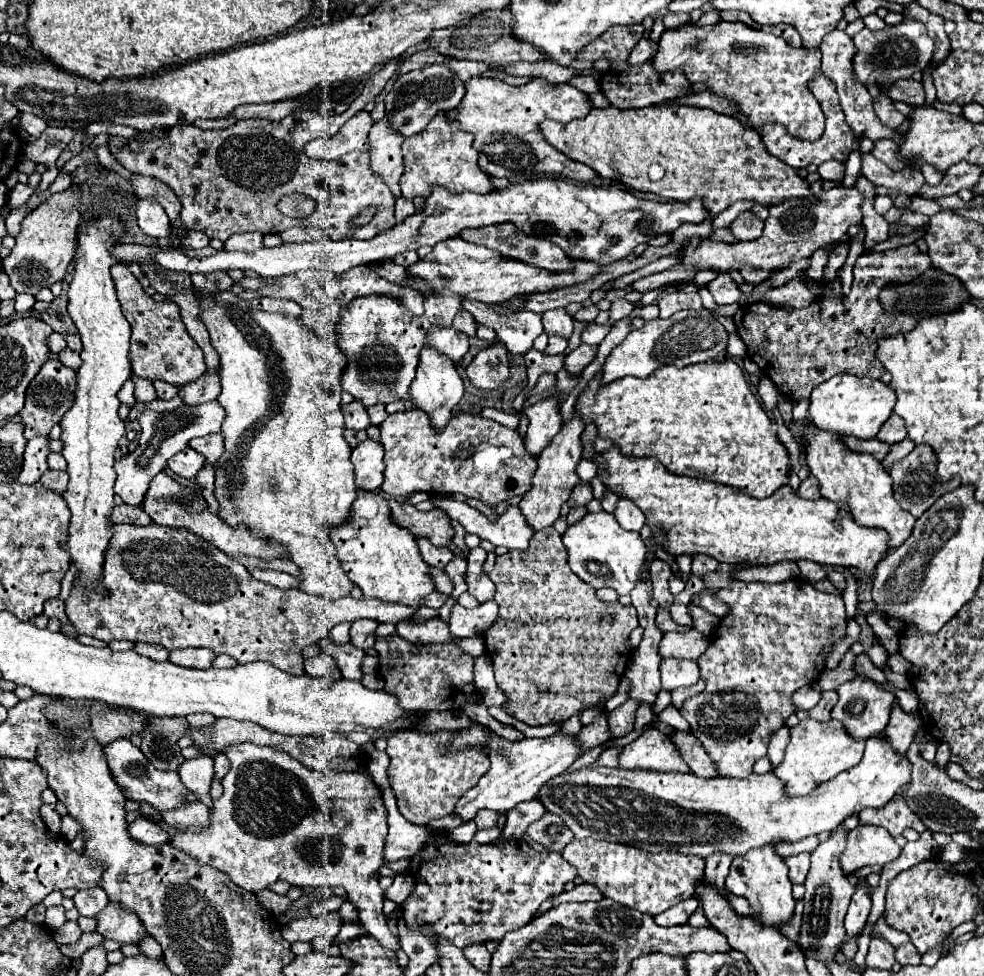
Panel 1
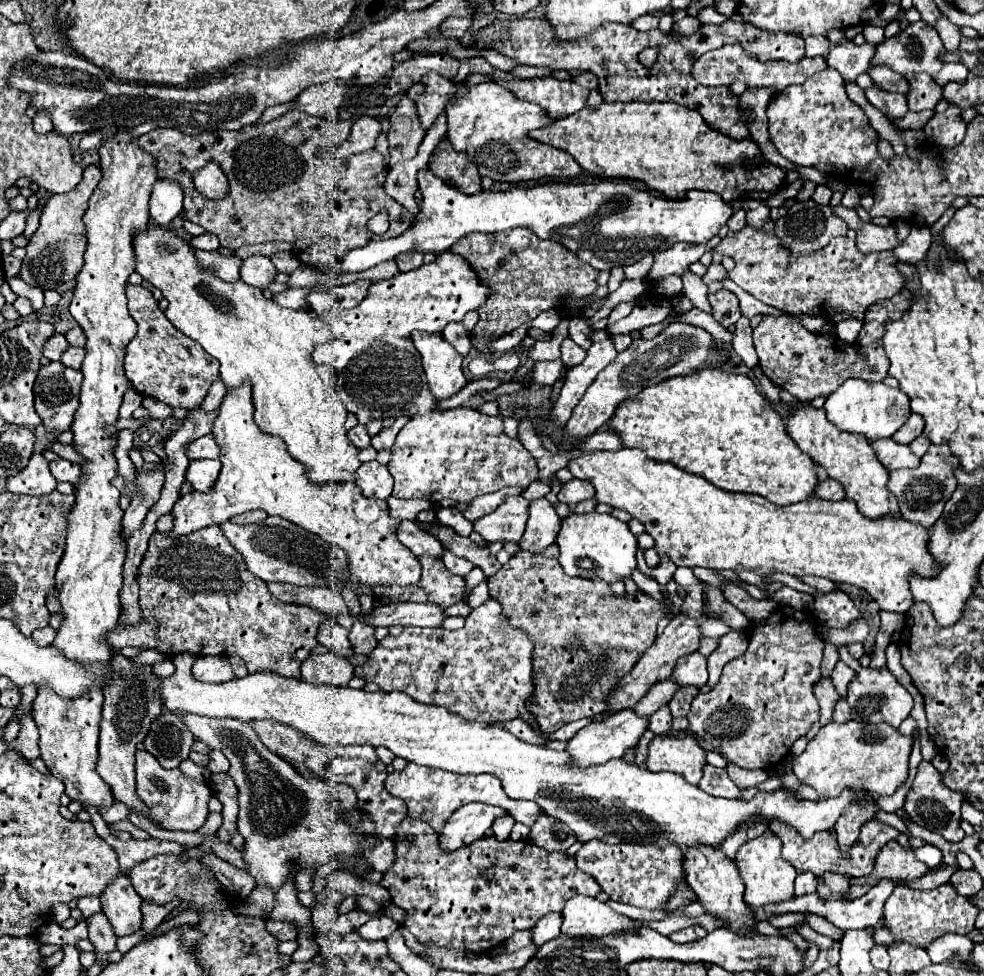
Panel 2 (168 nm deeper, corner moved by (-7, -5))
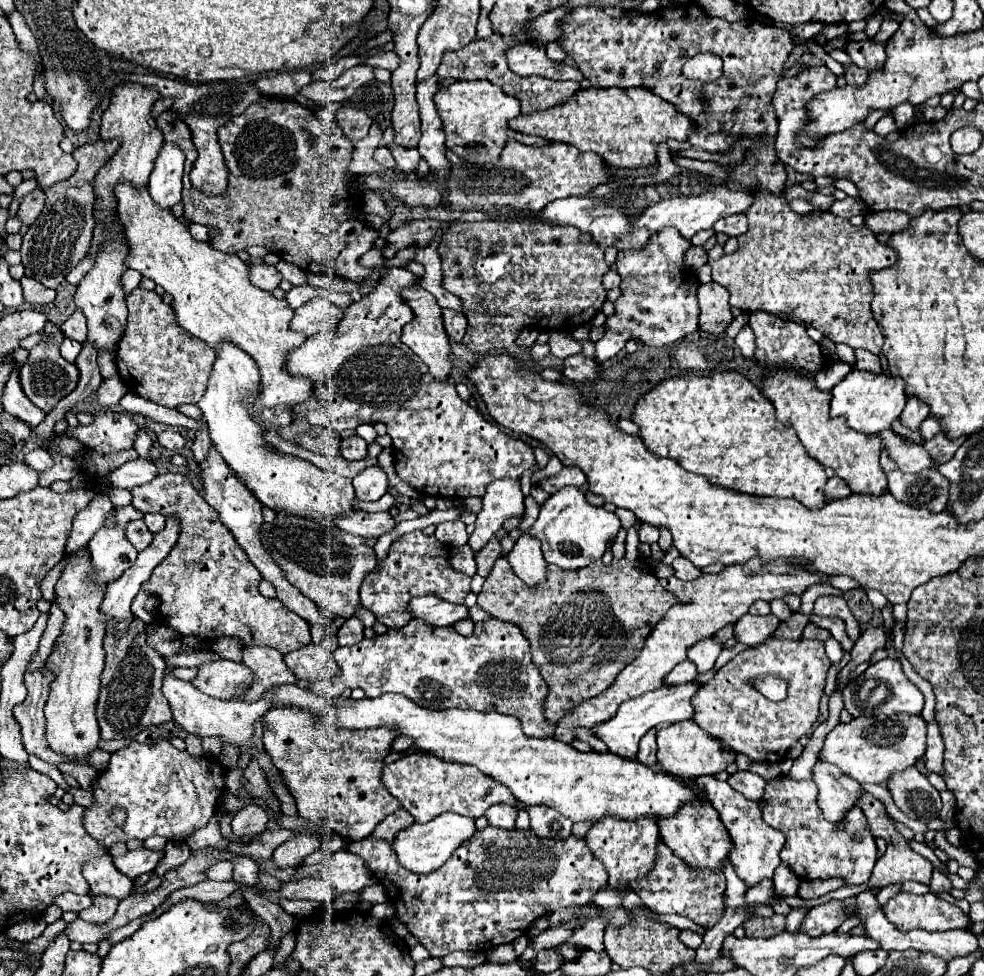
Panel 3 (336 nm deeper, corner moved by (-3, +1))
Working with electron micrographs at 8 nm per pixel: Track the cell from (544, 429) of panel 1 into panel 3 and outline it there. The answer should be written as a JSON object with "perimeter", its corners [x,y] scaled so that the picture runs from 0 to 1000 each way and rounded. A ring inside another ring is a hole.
{"perimeter":[[[671,234],[654,254],[628,258],[626,277],[632,283],[632,303],[624,309],[626,320],[616,326],[614,344],[605,351],[610,371],[624,367],[634,359],[638,348],[650,348],[657,355],[673,357],[709,338],[709,285],[695,273],[695,260],[701,252],[701,246],[695,246],[687,234]]]}

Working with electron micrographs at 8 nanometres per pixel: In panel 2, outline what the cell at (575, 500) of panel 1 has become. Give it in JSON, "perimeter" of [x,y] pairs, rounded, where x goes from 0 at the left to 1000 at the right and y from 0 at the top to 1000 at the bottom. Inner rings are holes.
{"perimeter":[[[581,490],[579,494],[575,494],[571,498],[571,502],[567,504],[567,512],[569,514],[575,514],[579,518],[591,514],[591,512],[600,512],[604,510],[604,500],[598,492],[587,492],[587,490]]]}

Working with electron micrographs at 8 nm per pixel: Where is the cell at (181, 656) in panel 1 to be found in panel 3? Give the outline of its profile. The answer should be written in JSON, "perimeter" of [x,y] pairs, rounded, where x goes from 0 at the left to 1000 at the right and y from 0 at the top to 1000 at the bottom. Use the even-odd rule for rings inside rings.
{"perimeter":[[[222,676],[207,680],[201,684],[201,693],[195,697],[195,701],[203,709],[222,717],[240,715],[240,709],[254,705],[256,699],[258,699],[258,689],[246,678],[236,678],[236,676]]]}

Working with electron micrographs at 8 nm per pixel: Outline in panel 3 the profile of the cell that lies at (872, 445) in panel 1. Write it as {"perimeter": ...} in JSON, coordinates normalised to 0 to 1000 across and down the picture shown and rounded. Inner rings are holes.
{"perimeter":[[[907,441],[894,443],[894,449],[896,449],[896,455],[902,459],[904,467],[913,473],[917,484],[933,486],[933,484],[943,482],[943,480],[947,480],[947,482],[953,480],[951,471],[939,461],[939,457],[923,455],[919,449],[909,445]]]}

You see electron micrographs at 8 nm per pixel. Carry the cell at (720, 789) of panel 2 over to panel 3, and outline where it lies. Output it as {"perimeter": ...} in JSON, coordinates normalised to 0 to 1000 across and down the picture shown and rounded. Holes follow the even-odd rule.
{"perimeter":[[[711,795],[709,797],[711,803],[715,803],[717,807],[717,814],[720,814],[720,820],[722,824],[730,830],[740,855],[742,855],[742,861],[744,861],[744,873],[742,873],[742,883],[748,887],[748,893],[750,898],[760,906],[760,908],[766,908],[770,906],[772,902],[776,900],[785,900],[787,898],[787,891],[793,887],[793,871],[797,867],[797,855],[787,850],[785,846],[776,844],[774,840],[774,832],[772,832],[772,824],[770,822],[764,822],[760,820],[756,814],[748,811],[746,807],[742,807],[738,801],[732,801],[728,799],[726,795]]]}

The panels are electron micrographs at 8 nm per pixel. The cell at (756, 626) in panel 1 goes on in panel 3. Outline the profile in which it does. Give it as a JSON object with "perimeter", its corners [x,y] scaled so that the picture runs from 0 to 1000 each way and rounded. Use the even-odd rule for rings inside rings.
{"perimeter":[[[778,656],[776,660],[752,668],[748,674],[744,674],[738,682],[730,686],[730,691],[711,705],[711,709],[705,713],[703,721],[707,727],[705,740],[728,754],[732,760],[736,760],[740,766],[744,766],[750,773],[758,773],[766,781],[795,781],[799,777],[799,770],[803,764],[813,756],[819,754],[825,746],[825,742],[831,736],[831,725],[833,725],[833,715],[835,707],[839,703],[839,693],[843,686],[846,678],[841,676],[837,668],[837,660],[833,656]],[[778,691],[791,691],[803,699],[801,713],[795,719],[785,719],[770,711],[760,697],[766,693],[778,693]]]}

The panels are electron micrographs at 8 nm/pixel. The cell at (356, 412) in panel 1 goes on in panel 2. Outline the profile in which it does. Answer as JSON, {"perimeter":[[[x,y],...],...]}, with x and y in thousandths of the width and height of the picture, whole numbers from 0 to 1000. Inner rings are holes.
{"perimeter":[[[362,434],[362,436],[354,443],[354,449],[356,449],[356,453],[358,453],[362,459],[372,459],[372,457],[376,457],[376,445],[374,445],[372,436],[368,436],[368,434]]]}

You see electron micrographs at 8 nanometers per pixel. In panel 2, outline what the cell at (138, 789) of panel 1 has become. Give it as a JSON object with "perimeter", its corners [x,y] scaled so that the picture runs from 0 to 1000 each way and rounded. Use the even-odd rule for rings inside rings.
{"perimeter":[[[148,768],[138,770],[138,811],[142,820],[152,828],[154,842],[165,848],[197,852],[205,848],[211,838],[211,820],[215,816],[213,805],[187,795],[181,787],[177,789],[165,787],[161,779]]]}

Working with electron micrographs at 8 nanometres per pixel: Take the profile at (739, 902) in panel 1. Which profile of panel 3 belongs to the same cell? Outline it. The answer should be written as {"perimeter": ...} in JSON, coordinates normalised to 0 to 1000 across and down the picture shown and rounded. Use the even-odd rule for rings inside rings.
{"perimeter":[[[870,918],[866,920],[860,920],[858,924],[856,922],[843,922],[839,926],[833,926],[833,928],[827,928],[819,941],[815,943],[815,949],[813,953],[821,959],[835,959],[835,957],[843,957],[848,953],[854,951],[854,947],[860,943],[858,939],[858,926],[866,926]]]}

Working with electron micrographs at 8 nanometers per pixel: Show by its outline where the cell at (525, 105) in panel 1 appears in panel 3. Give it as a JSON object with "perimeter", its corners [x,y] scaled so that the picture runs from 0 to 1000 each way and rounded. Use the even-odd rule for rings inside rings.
{"perimeter":[[[496,82],[461,84],[455,90],[447,90],[439,102],[443,107],[445,119],[449,121],[453,152],[480,168],[504,166],[516,141],[524,141],[530,148],[537,148],[537,141],[541,141],[541,139],[528,139],[528,135],[518,133],[516,123],[528,119],[528,105],[512,96],[504,86]]]}

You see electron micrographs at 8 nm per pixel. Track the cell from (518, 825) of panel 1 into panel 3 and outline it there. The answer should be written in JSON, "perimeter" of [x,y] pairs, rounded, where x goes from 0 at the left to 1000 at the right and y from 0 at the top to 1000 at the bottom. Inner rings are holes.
{"perimeter":[[[417,770],[411,777],[394,783],[390,787],[388,801],[392,803],[394,811],[407,822],[407,826],[415,830],[427,844],[437,842],[451,832],[488,838],[500,824],[514,822],[524,826],[524,818],[520,816],[520,811],[516,811],[516,807],[512,807],[512,803],[500,799],[498,795],[492,795],[492,791],[488,791],[486,787],[451,781],[439,773]]]}

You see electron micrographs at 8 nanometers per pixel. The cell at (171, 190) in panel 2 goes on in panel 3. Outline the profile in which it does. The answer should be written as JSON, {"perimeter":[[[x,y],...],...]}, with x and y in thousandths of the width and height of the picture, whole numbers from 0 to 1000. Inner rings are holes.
{"perimeter":[[[167,145],[161,162],[157,164],[157,174],[152,178],[150,195],[159,209],[165,213],[175,213],[183,207],[185,197],[185,176],[187,176],[187,156],[181,148]]]}

